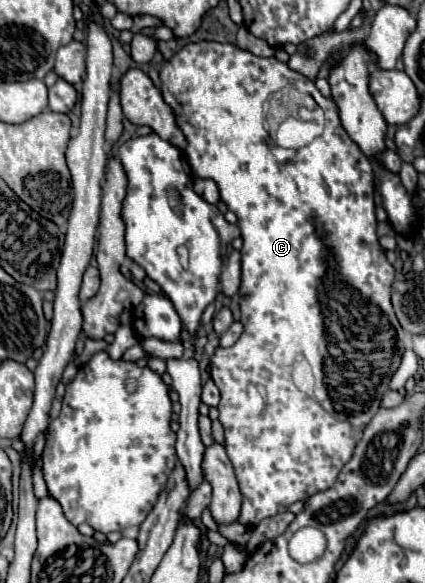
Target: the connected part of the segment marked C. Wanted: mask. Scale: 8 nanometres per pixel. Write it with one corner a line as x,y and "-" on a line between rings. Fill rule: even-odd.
216,41
186,43
162,67
160,83
162,83
162,87
160,87
162,97
170,105
170,109
174,111
176,125
186,135
188,147
184,149
184,153
186,153
186,159
190,163
192,173
196,177
202,177
202,179
212,179
218,185
222,201
228,205
230,211
234,211
238,215
238,227
242,231
244,257
242,257
242,285
240,285
240,309
242,309
240,321
244,325
244,333
240,335
240,339
232,347
228,347
228,349
218,347
214,351
212,361
210,361
210,377
214,379
214,383
222,395
220,403
218,403
218,411
220,411
220,423
224,425
224,435
226,435
224,447
226,447
226,453
234,465
234,471
236,471
236,477
238,477
238,483
242,489
242,513
240,513
238,521
248,525
248,527
254,527
266,517
272,517
276,513
284,513
288,509
288,505
292,505
294,501
304,501
306,497
314,495
316,491
324,491
324,489
332,487
338,471
350,459
356,443
360,441
358,433
368,425
368,421
380,409
380,399
382,399
384,391
388,389
388,383
392,377
392,363
394,363
394,369
398,369
402,353
406,349
406,343
404,343
406,331
400,327
400,323
394,315
392,303
390,303
390,287
392,287
396,273
394,273
394,267
386,261
386,255
384,255
382,247
378,245
378,237
376,237
376,223
378,221
374,217
374,165
344,131
340,117
338,117
336,103
332,99
322,97
310,79
306,79
302,73
290,69
288,63
282,63
276,57
268,57
268,59
258,57
258,55
252,55
250,51
230,47
230,43
216,43
-
292,87
302,91
302,93
310,93
310,97
322,107
322,111
326,115
324,133
320,137
316,137
310,145
300,147
300,149
284,149
284,147
276,145
270,139
268,131
264,129
264,109
262,109
264,101
272,93
292,89

